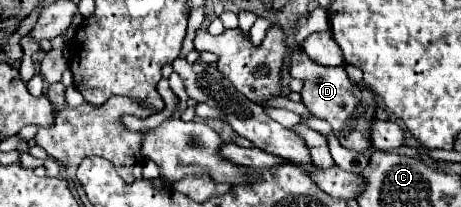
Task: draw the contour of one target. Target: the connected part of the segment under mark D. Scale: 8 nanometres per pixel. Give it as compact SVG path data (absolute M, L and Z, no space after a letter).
M297 51L293 55L291 61L291 77L303 79L305 87L301 89L303 95L303 105L319 119L325 119L331 127L335 137L339 139L339 143L345 149L353 149L353 151L367 151L367 111L369 111L369 121L375 117L375 97L371 91L355 85L347 73L343 65L337 67L323 67L315 61L311 61L307 57L305 51Z

